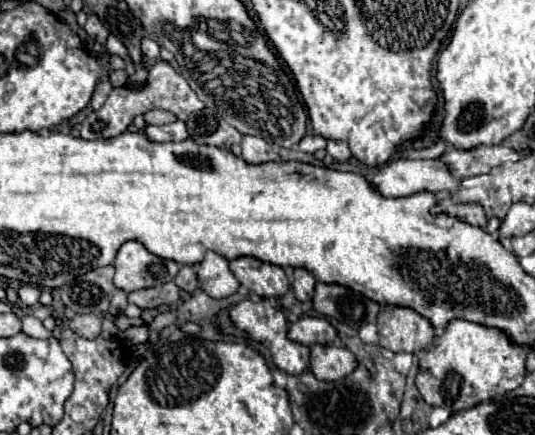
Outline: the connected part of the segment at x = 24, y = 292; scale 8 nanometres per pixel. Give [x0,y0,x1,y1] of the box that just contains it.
[19,285,41,307]

